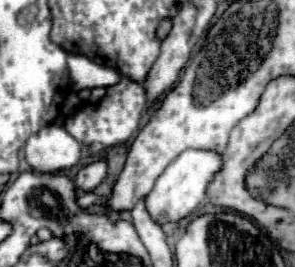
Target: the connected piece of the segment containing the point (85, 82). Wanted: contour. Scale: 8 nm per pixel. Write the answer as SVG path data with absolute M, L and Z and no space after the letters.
M70 55L68 67L70 67L70 77L76 91L94 89L94 87L112 87L122 77L120 73L116 73L116 69L96 65L84 55Z

